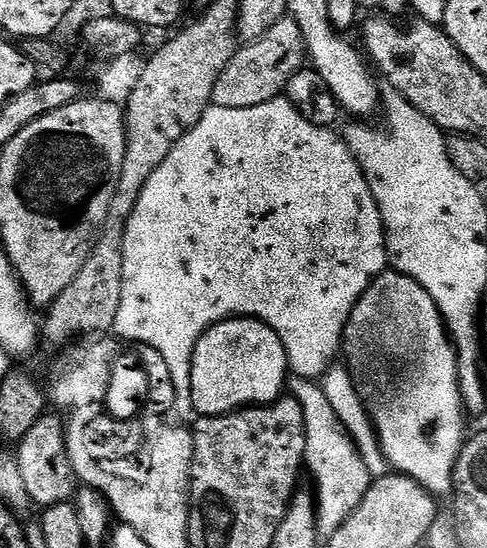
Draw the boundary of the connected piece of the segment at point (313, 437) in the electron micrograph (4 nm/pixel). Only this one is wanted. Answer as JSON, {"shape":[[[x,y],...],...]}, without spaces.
{"shape":[[[282,95],[267,103],[259,103],[259,107],[219,107],[213,105],[199,123],[189,133],[179,139],[179,143],[163,159],[163,163],[147,179],[147,187],[143,187],[143,195],[139,195],[139,203],[135,203],[135,211],[127,223],[127,235],[123,239],[123,299],[119,299],[119,315],[115,315],[112,327],[125,341],[133,341],[137,345],[147,344],[155,347],[163,355],[168,370],[171,371],[175,385],[175,405],[172,412],[181,417],[192,418],[193,400],[191,399],[191,363],[195,355],[195,347],[199,339],[212,325],[227,320],[229,317],[255,317],[265,322],[283,343],[287,351],[290,370],[295,374],[290,378],[287,391],[303,407],[304,425],[307,431],[307,447],[305,448],[305,465],[315,481],[315,504],[317,506],[317,528],[321,531],[338,529],[349,516],[359,507],[359,503],[367,495],[374,478],[367,471],[365,461],[357,452],[352,438],[346,433],[332,406],[327,400],[322,386],[316,381],[334,364],[337,353],[343,347],[345,325],[348,323],[355,303],[363,295],[363,291],[379,276],[386,272],[389,265],[389,248],[385,245],[385,228],[379,215],[379,207],[375,203],[375,195],[371,195],[371,187],[367,187],[367,179],[355,159],[355,155],[345,143],[344,136],[333,134],[332,128],[316,125],[304,117],[296,107]]]}

